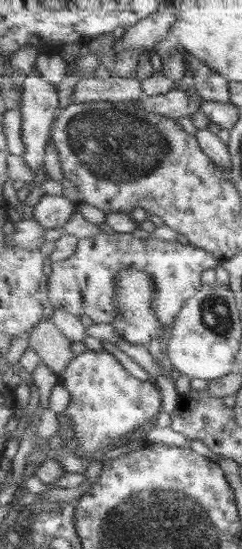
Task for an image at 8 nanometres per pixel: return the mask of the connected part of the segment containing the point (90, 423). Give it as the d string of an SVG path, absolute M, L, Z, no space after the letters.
M87 349L75 356L58 379L71 392L71 403L64 414L73 424L78 442L74 454L79 458L92 456L96 450L106 451L121 445L130 436L138 434L140 426L149 428L162 412L162 398L157 385L152 380L142 382L132 376L114 354L104 349L98 352Z

